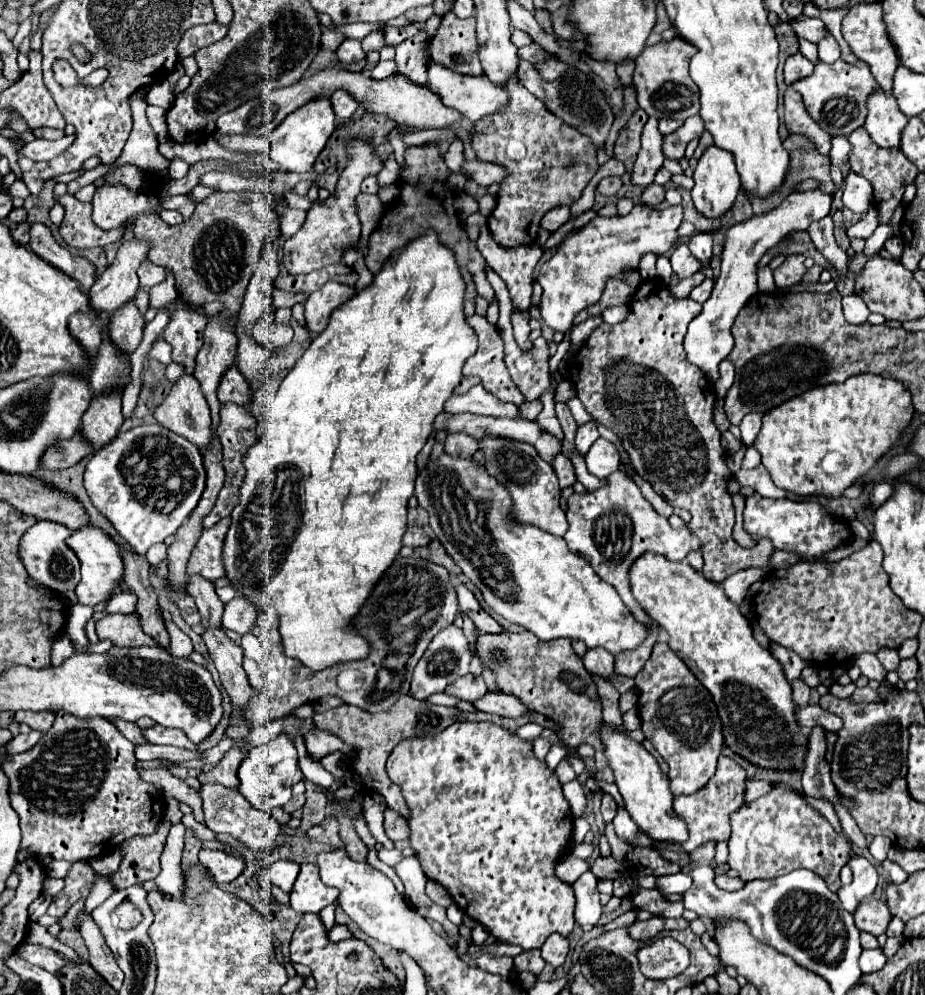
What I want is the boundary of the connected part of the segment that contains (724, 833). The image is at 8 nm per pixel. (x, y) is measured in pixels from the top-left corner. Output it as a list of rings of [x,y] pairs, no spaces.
[[[721,756],[719,764],[717,764],[717,772],[705,788],[701,788],[699,792],[689,794],[689,796],[675,798],[675,812],[679,812],[679,816],[683,816],[683,820],[689,826],[689,840],[679,846],[681,852],[689,854],[699,844],[705,844],[707,840],[715,840],[715,842],[729,840],[729,836],[731,836],[729,814],[745,804],[745,780],[747,780],[745,770],[739,764],[735,764],[731,758]]]

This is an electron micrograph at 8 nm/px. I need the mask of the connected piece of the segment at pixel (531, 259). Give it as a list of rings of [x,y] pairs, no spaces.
[[[481,226],[477,238],[477,250],[487,260],[487,264],[503,278],[511,292],[511,300],[519,310],[531,306],[531,286],[533,286],[533,268],[541,258],[541,248],[537,244],[519,246],[519,248],[501,248],[493,238],[487,226]]]

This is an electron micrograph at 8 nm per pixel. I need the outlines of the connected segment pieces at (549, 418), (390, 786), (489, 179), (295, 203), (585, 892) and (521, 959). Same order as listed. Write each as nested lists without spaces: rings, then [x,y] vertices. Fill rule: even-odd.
[[[551,384],[551,386],[547,388],[547,392],[543,392],[543,394],[539,396],[539,402],[543,402],[543,410],[541,410],[541,414],[539,414],[537,422],[539,422],[539,424],[545,428],[545,430],[549,430],[551,434],[559,436],[559,440],[563,440],[563,430],[561,430],[561,426],[559,426],[557,418],[555,418],[553,392],[555,392],[555,386]]]
[[[401,696],[387,712],[379,712],[379,714],[367,714],[363,712],[361,708],[355,708],[355,706],[347,706],[347,704],[341,704],[339,708],[333,708],[333,710],[327,710],[327,712],[317,712],[313,716],[313,722],[315,726],[323,728],[323,730],[329,730],[333,732],[335,736],[339,736],[345,744],[351,744],[351,746],[359,746],[359,754],[355,758],[351,758],[351,768],[361,776],[361,790],[363,792],[379,792],[387,806],[391,810],[395,810],[397,814],[401,814],[403,818],[407,818],[407,806],[405,806],[405,800],[399,792],[399,786],[393,784],[389,778],[387,778],[387,772],[385,772],[385,760],[387,756],[391,754],[391,750],[405,738],[411,738],[411,736],[433,736],[433,734],[439,734],[441,730],[445,730],[451,722],[457,722],[457,720],[468,720],[476,722],[495,722],[499,726],[507,726],[507,730],[515,732],[521,724],[516,719],[501,717],[498,715],[488,714],[481,711],[476,713],[459,712],[455,708],[447,708],[447,706],[433,706],[433,704],[427,704],[427,702],[421,702],[421,700],[415,700],[413,696]]]
[[[465,160],[461,170],[467,174],[467,178],[475,180],[481,186],[489,186],[489,184],[499,184],[499,180],[503,180],[505,172],[503,168],[497,168],[495,164],[487,164],[481,160]]]
[[[287,188],[287,190],[285,190],[285,200],[287,200],[287,204],[289,204],[291,208],[303,208],[303,210],[309,210],[313,204],[321,204],[319,198],[313,202],[313,200],[309,200],[307,196],[297,194],[295,188]]]
[[[587,870],[575,884],[573,884],[575,896],[577,896],[577,908],[575,908],[575,920],[577,924],[595,926],[601,918],[601,902],[599,902],[599,890],[597,890],[597,878]]]
[[[525,950],[519,956],[515,956],[515,968],[519,972],[529,970],[535,976],[539,976],[541,970],[543,970],[543,966],[545,966],[545,960],[539,956],[539,950]]]

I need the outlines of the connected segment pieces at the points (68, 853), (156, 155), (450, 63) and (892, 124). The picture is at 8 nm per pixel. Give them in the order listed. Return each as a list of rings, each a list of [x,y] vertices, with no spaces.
[[[57,712],[57,718],[39,744],[23,754],[7,756],[1,770],[9,778],[9,798],[13,810],[21,818],[21,850],[35,856],[53,856],[55,860],[89,860],[105,852],[113,852],[123,840],[131,836],[153,834],[163,820],[163,798],[153,784],[141,780],[133,768],[133,744],[117,730],[115,724],[103,718],[81,720],[67,712]]]
[[[135,90],[129,96],[129,102],[131,102],[135,124],[117,164],[135,164],[147,172],[169,168],[169,160],[157,150],[159,144],[157,144],[155,132],[149,126],[147,116],[145,116],[145,110],[147,110],[145,90]]]
[[[453,12],[443,16],[437,34],[431,38],[429,46],[431,58],[439,64],[447,64],[447,68],[455,72],[467,74],[483,74],[481,62],[477,56],[477,40],[475,40],[475,18],[459,20]]]
[[[875,92],[871,100],[867,100],[867,120],[865,130],[881,148],[899,148],[901,132],[907,126],[907,116],[895,104],[895,96],[885,92]]]

